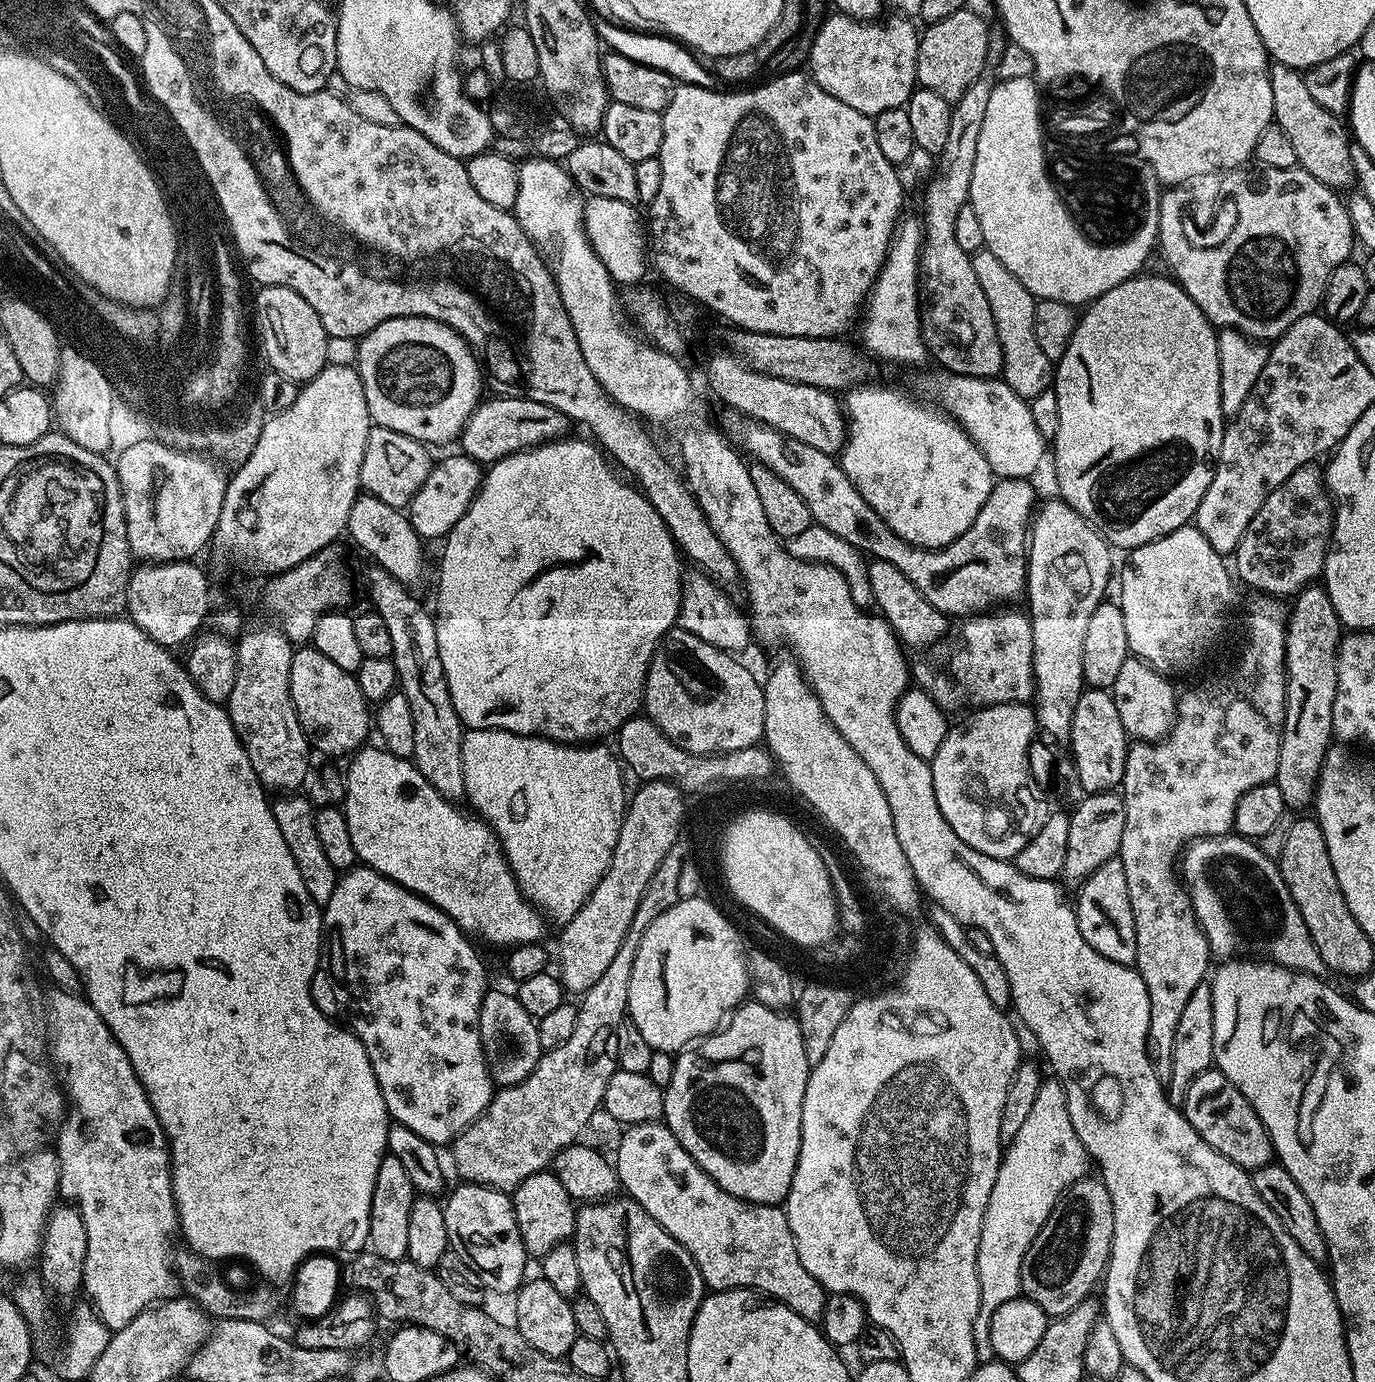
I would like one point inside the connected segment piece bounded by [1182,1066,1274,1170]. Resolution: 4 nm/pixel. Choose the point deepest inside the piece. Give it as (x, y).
(1218, 1111)

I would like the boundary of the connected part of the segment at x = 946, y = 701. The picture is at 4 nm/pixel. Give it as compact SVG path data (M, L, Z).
M1004 606L999 610L989 610L967 617L960 628L960 645L948 656L948 668L920 660L911 665L910 676L915 687L920 688L945 714L963 713L965 710L989 708L992 704L1027 704L1035 697L1034 678L1034 638L1032 621L1023 611L1015 612L1015 607Z

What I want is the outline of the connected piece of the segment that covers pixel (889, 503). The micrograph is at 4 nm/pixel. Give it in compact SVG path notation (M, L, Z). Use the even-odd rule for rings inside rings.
M880 384L864 387L851 389L842 400L848 422L848 438L838 453L842 470L846 478L854 482L858 494L874 506L878 518L882 518L898 538L916 548L944 548L970 530L974 518L978 518L978 510L982 510L986 498L990 498L994 483L990 462L986 462L982 450L974 446L962 426L948 413L923 399L907 396L900 388L883 388Z

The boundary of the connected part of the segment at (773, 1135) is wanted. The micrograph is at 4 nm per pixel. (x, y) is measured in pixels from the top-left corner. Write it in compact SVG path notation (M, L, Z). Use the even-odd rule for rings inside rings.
M749 999L740 1005L727 1017L726 1023L719 1030L710 1036L705 1036L695 1046L689 1046L675 1057L673 1066L673 1078L668 1087L664 1089L664 1114L663 1123L668 1125L668 1129L682 1142L682 1146L726 1190L726 1194L734 1194L734 1198L742 1198L750 1201L751 1204L774 1204L783 1205L788 1199L790 1182L794 1178L794 1170L798 1162L798 1150L800 1149L800 1131L802 1130L802 1098L806 1094L806 1082L810 1065L806 1058L806 1046L802 1042L802 1030L800 1023L796 1021L795 1015L787 1011L779 1012L770 1010L770 1006L762 1006L759 1002Z

